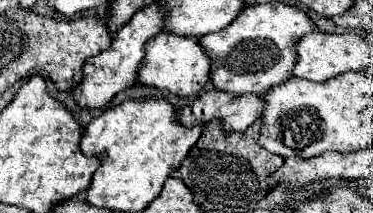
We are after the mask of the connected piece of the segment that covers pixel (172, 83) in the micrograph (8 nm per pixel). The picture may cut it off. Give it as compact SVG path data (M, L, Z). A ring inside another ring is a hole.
M158 33L144 45L144 61L138 69L138 83L146 87L164 89L178 97L198 95L210 79L210 57L202 51L196 37L178 37Z

